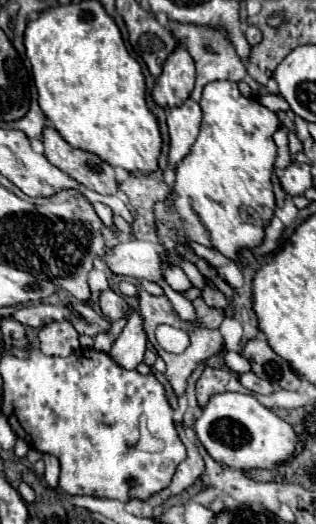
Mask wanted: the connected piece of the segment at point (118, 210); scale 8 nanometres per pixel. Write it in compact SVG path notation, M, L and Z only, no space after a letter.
M104 195L104 197L102 197L102 203L106 203L116 215L120 215L120 217L124 217L128 223L132 223L134 217L130 215L130 211L126 209L126 205L124 205L118 197L108 197L108 195Z

